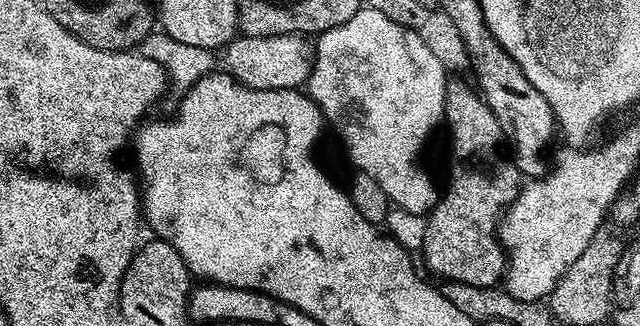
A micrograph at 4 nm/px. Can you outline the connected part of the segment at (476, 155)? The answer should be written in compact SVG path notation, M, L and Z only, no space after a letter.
M450 79L446 82L444 129L450 132L450 178L446 181L446 190L443 193L441 190L433 209L426 217L420 256L436 276L446 281L468 283L472 287L497 286L506 272L506 250L502 248L496 230L504 207L518 198L520 174L504 152L502 128L496 115L492 115L481 92L467 81Z

